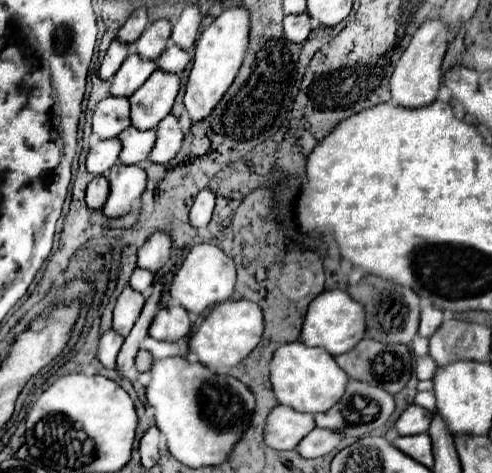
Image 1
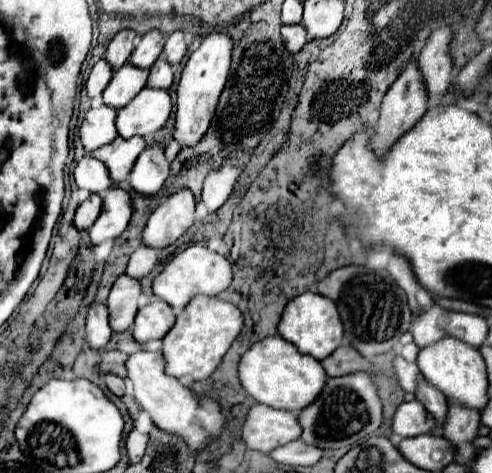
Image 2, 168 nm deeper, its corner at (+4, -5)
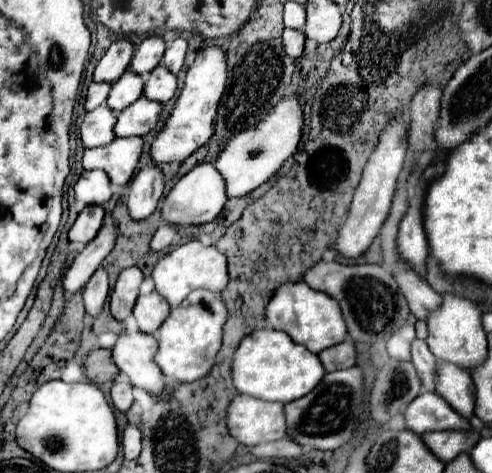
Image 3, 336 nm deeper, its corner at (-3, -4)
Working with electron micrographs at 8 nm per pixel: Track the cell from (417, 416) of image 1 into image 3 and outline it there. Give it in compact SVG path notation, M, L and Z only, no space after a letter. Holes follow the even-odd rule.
M424 392L412 400L404 412L406 428L424 434L434 430L470 430L466 418L462 418L442 396L436 392Z

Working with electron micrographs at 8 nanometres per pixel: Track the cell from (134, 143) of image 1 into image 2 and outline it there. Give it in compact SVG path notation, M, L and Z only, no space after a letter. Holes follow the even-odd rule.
M117 137L113 143L107 143L107 145L99 147L91 155L107 165L107 169L111 173L111 179L115 183L121 183L129 175L129 171L133 169L139 153L145 147L147 147L147 143L145 143L143 137L131 137L131 139Z

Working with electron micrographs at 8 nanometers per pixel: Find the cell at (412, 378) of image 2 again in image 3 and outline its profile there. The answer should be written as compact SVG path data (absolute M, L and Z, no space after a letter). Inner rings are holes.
M410 322L404 324L404 328L400 328L400 332L394 332L388 340L386 340L386 348L388 354L394 360L410 360L410 344L414 340L414 326Z

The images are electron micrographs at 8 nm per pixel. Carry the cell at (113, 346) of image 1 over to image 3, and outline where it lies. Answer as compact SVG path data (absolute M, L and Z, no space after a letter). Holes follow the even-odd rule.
M98 268L92 278L88 280L88 284L84 286L84 306L86 312L92 316L98 316L106 298L108 298L108 274L104 268Z

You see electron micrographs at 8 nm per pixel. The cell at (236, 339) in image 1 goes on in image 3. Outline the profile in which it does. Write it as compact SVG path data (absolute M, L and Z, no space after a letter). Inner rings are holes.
M194 290L188 298L170 310L170 316L158 330L158 352L154 356L162 374L172 382L194 382L212 368L216 352L222 346L222 326L228 318L220 294L210 290Z

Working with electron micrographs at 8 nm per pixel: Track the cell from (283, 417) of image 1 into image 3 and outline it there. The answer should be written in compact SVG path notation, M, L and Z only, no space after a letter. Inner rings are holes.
M238 394L228 406L226 424L228 432L244 446L280 440L286 436L284 404Z

